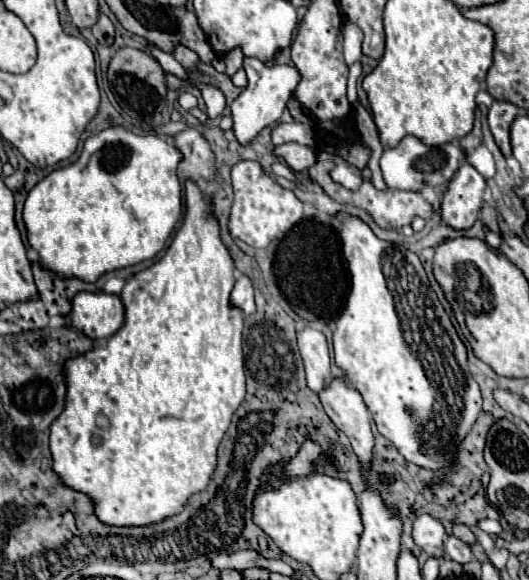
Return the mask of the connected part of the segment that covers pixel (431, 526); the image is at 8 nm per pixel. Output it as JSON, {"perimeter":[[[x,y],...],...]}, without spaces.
{"perimeter":[[[420,515],[414,521],[414,529],[412,529],[414,541],[416,545],[430,557],[444,557],[444,537],[446,531],[442,527],[442,523],[430,515]]]}

